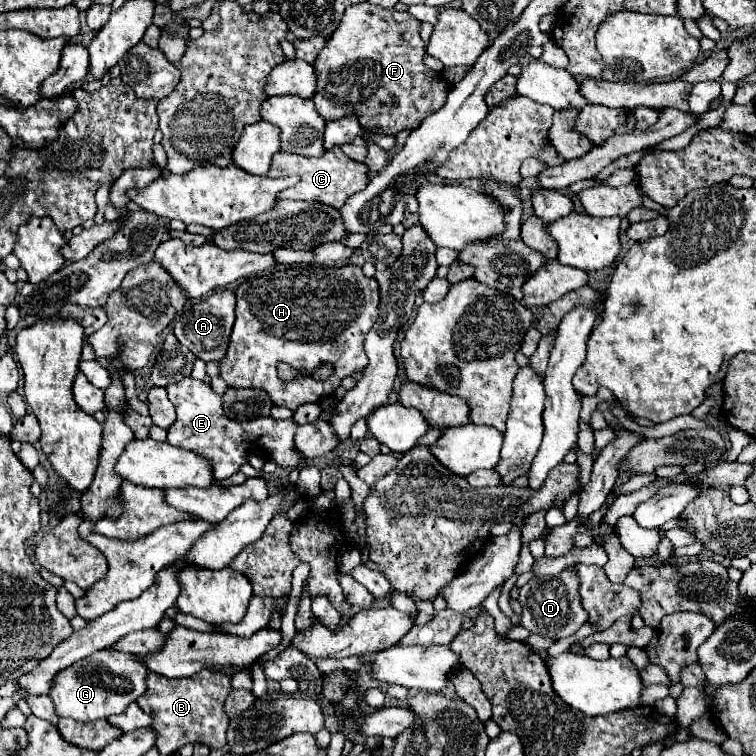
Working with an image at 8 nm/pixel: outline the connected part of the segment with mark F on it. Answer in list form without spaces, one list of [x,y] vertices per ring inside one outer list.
[[[370,2],[348,6],[338,30],[328,38],[326,46],[314,62],[318,76],[318,92],[312,100],[326,120],[356,114],[362,128],[374,126],[380,128],[380,132],[392,136],[396,136],[404,128],[418,128],[426,116],[444,106],[444,96],[446,92],[450,92],[448,80],[442,74],[434,74],[422,62],[422,54],[424,42],[420,38],[420,22],[410,12],[386,10]]]

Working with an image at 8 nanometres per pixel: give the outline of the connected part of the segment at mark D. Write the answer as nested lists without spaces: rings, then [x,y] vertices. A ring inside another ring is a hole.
[[[572,568],[562,570],[558,576],[546,576],[546,578],[532,578],[526,582],[520,592],[518,592],[518,602],[522,606],[522,626],[528,628],[532,634],[542,634],[554,640],[574,636],[584,622],[588,620],[588,614],[584,612],[580,604],[580,594],[578,594],[578,580],[576,572]]]

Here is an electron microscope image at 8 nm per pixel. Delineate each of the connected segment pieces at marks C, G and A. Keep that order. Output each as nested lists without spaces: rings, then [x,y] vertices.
[[[334,146],[332,150],[328,150],[328,152],[324,152],[322,156],[316,156],[316,158],[304,158],[304,156],[296,156],[296,154],[288,154],[288,152],[278,152],[272,158],[272,168],[270,168],[268,176],[270,178],[280,178],[282,170],[284,170],[284,174],[300,176],[300,182],[296,186],[280,192],[280,198],[322,202],[322,204],[328,204],[336,210],[340,210],[352,194],[364,190],[370,182],[368,168],[364,164],[358,164],[358,162],[350,160],[348,156],[344,156],[340,146]]]
[[[104,648],[58,672],[50,698],[54,700],[60,718],[68,716],[80,722],[110,718],[112,714],[124,712],[130,702],[136,702],[148,690],[146,676],[148,668],[140,656],[116,648]]]
[[[216,290],[208,298],[190,300],[188,308],[184,308],[184,312],[178,312],[174,318],[174,334],[180,340],[180,344],[186,346],[196,358],[204,362],[222,360],[230,344],[230,332],[236,318],[234,308],[236,308],[236,296],[232,290]]]

